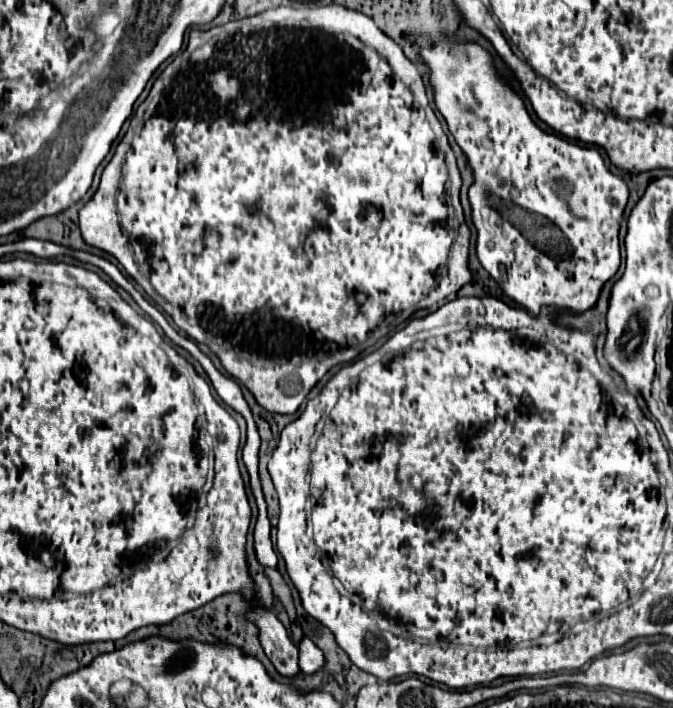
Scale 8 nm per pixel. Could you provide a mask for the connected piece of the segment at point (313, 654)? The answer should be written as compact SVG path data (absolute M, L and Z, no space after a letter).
M304 636L304 638L300 640L298 648L300 648L300 670L302 670L302 672L312 674L312 672L316 672L318 668L322 668L322 662L324 662L322 650L318 650L318 646L316 646L308 636Z

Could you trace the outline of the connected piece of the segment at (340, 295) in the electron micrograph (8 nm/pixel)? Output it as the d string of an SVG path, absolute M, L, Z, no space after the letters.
M294 2L294 4L288 4L288 6L278 6L274 10L266 10L266 12L256 14L256 16L248 16L248 18L242 18L242 20L234 20L234 22L228 22L228 24L215 26L210 28L210 30L206 30L206 32L200 32L200 30L194 29L189 33L189 42L186 50L182 54L178 54L166 66L162 74L158 76L156 84L151 88L148 97L142 102L142 110L136 110L133 114L127 133L117 146L111 161L104 168L100 188L82 206L82 210L80 210L80 230L82 230L82 236L84 236L86 244L96 246L96 248L112 254L124 266L124 270L142 288L144 288L144 280L142 278L146 278L150 282L150 292L146 292L146 294L172 316L174 324L180 330L184 330L196 342L206 344L222 360L222 366L226 368L226 372L232 378L236 378L240 384L244 384L256 396L256 400L258 400L260 406L264 406L268 412L294 414L300 408L300 404L306 400L306 396L312 392L312 388L326 376L326 372L330 368L334 368L336 364L344 364L344 362L354 360L360 352L364 352L366 348L374 346L380 338L384 338L390 332L386 328L396 328L398 324L406 322L416 310L430 308L430 306L438 304L440 300L448 298L450 294L456 294L464 284L470 282L470 278L472 278L470 276L470 270L468 270L470 230L468 230L468 226L464 222L464 212L462 212L462 206L458 202L458 194L460 194L460 172L456 168L456 162L454 162L454 168L452 170L446 168L446 156L454 156L454 152L452 152L450 146L444 146L444 142L448 142L448 138L446 138L440 122L436 120L432 108L428 106L426 88L424 88L420 70L416 68L414 62L410 62L404 56L400 46L378 30L378 26L368 16L364 16L360 12L354 12L354 10L346 10L344 6L326 6L326 8L312 9L304 6L304 4L296 4Z

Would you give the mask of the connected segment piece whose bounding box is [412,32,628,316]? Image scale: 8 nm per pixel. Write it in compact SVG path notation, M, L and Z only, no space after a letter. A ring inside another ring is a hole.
M414 32L412 38L420 58L430 68L430 86L436 108L466 154L474 174L468 200L472 206L472 222L478 232L476 256L482 268L510 300L536 316L540 316L546 306L554 308L556 314L564 310L574 314L590 310L596 304L604 282L610 280L620 266L618 230L628 202L626 180L608 170L598 148L584 148L538 128L520 94L498 74L494 56L478 42L458 42L446 34L432 40L422 32ZM548 222L562 232L562 242L554 244L554 236L542 236L548 232Z

